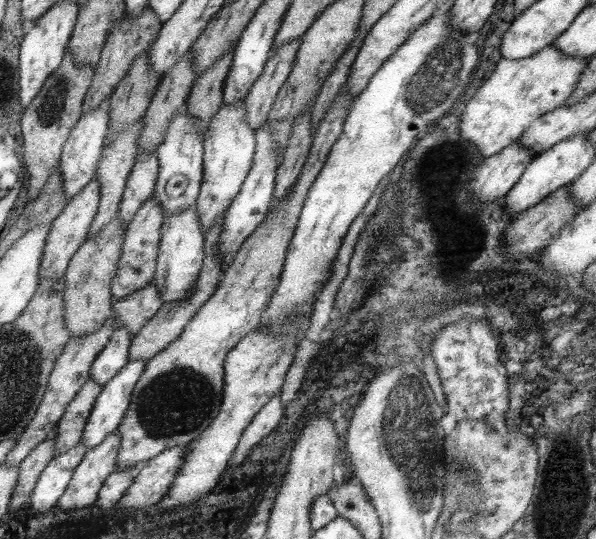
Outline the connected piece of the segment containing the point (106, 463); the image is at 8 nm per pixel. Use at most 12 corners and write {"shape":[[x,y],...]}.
{"shape":[[120,431],[89,449],[58,508],[94,505],[116,470]]}

